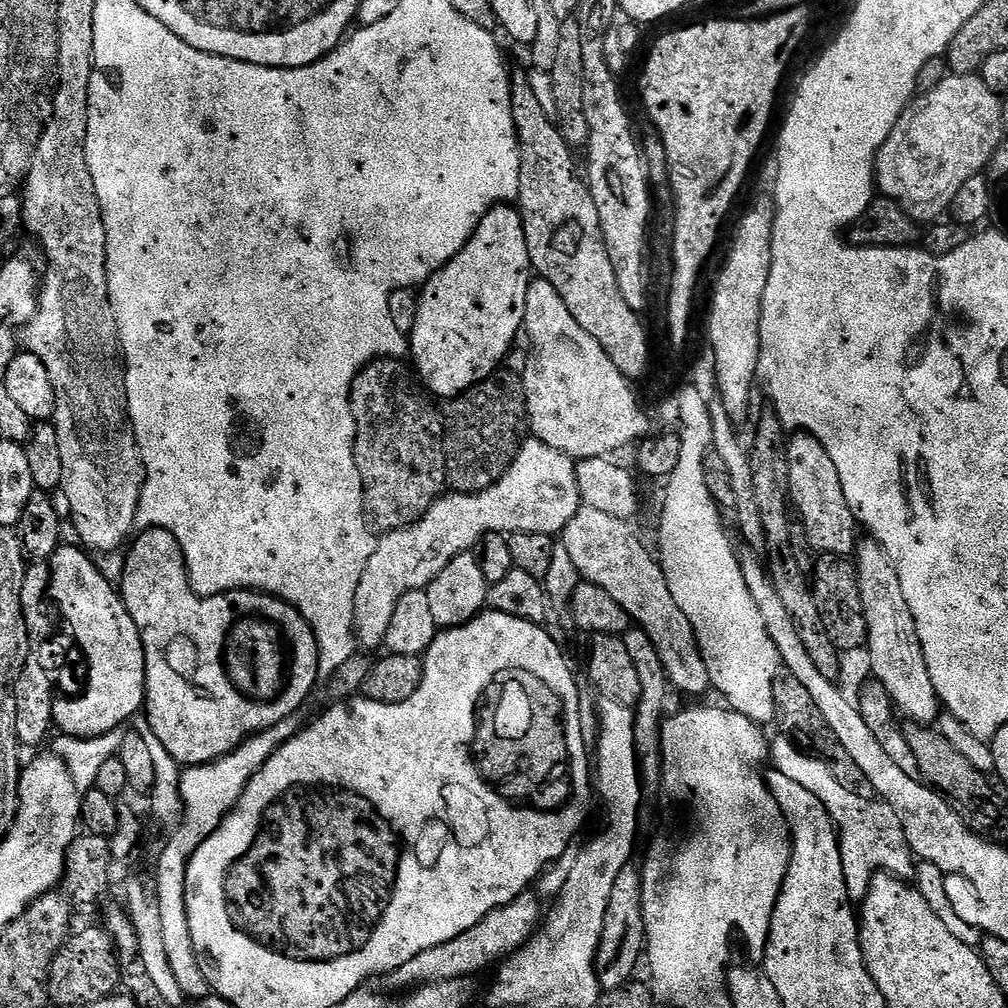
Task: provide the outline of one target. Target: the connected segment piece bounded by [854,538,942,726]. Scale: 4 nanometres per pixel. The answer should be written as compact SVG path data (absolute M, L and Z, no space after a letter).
M871 538L861 539L857 543L854 563L868 623L866 653L872 663L871 675L886 686L886 694L890 694L892 703L905 717L909 716L907 719L911 723L935 725L942 705L936 697L934 682L930 682L930 670L926 670L926 658L922 654L914 614L910 614L910 606L906 606L902 582L898 582L898 570L894 570L886 550L882 550L878 541Z

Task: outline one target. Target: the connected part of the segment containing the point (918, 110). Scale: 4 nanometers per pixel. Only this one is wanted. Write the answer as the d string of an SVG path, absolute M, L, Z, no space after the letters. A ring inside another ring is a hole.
M945 75L945 80L940 80L928 93L917 95L912 103L904 109L904 112L898 118L898 122L892 127L892 133L886 138L886 142L880 148L880 153L876 155L876 187L881 197L887 198L895 202L898 206L902 206L902 210L906 210L906 214L911 220L917 222L936 222L941 219L940 216L949 211L954 202L954 194L958 194L958 190L964 183L970 182L970 178L981 175L987 169L990 158L998 150L1001 140L1005 139L1004 132L1004 108L1000 105L1001 97L997 93L990 90L990 86L986 86L986 82L981 80L979 75L974 76L954 76Z

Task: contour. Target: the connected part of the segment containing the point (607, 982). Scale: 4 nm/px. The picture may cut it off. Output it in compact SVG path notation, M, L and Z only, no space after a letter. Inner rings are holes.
M635 867L625 868L614 884L613 896L606 910L604 929L600 938L600 949L596 956L596 969L600 986L604 992L629 983L636 972L636 963L641 963L646 952L644 935L644 886L642 876Z

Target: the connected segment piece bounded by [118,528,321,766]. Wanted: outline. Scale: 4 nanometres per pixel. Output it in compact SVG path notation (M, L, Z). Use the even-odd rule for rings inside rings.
M145 528L139 534L141 536L137 535L127 549L129 552L124 560L124 577L118 580L118 591L123 596L126 610L130 610L130 618L134 618L134 626L138 626L138 634L142 638L146 658L144 695L148 722L165 750L173 756L169 757L177 765L209 764L212 760L218 760L221 756L233 752L248 737L301 711L299 708L307 702L308 695L316 688L316 680L321 679L320 646L316 641L314 630L308 625L304 615L297 608L276 596L270 596L259 590L233 590L222 592L218 596L200 596L193 590L192 583L188 581L188 564L184 560L184 551L178 538L174 538L174 534L165 528Z

